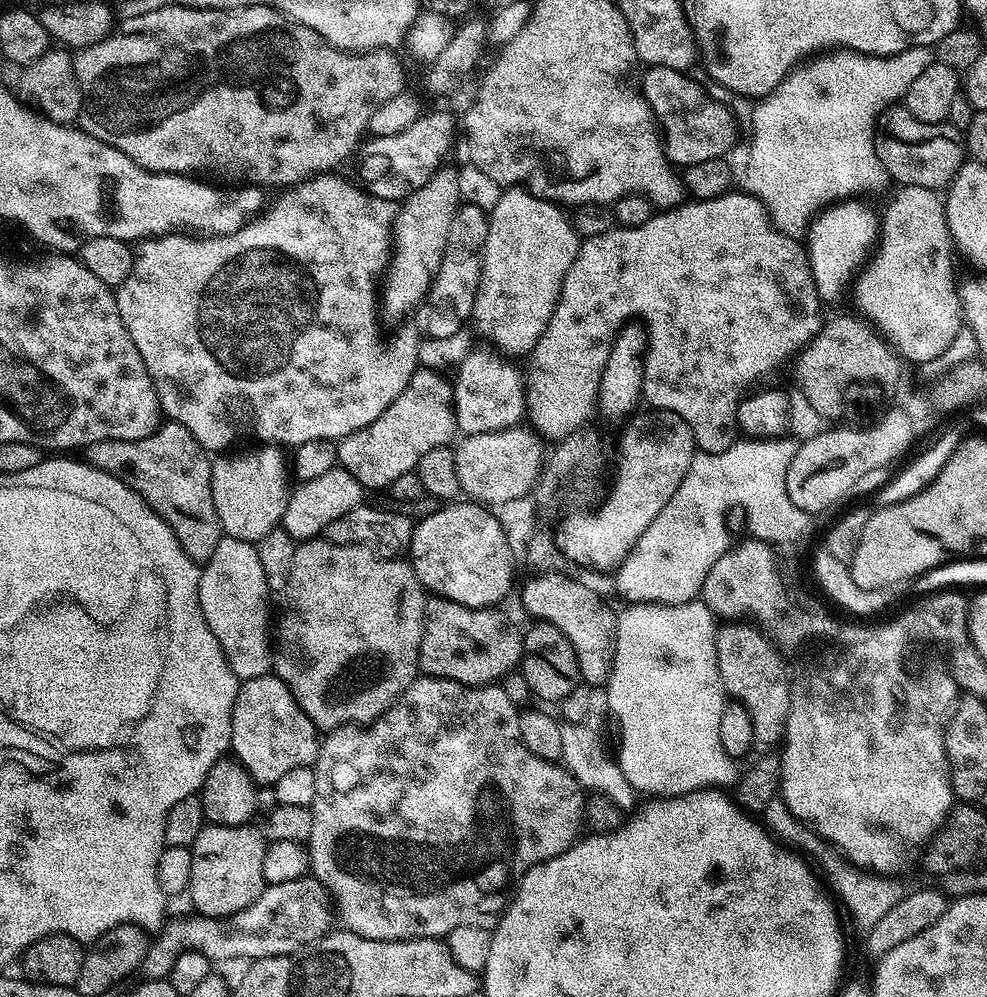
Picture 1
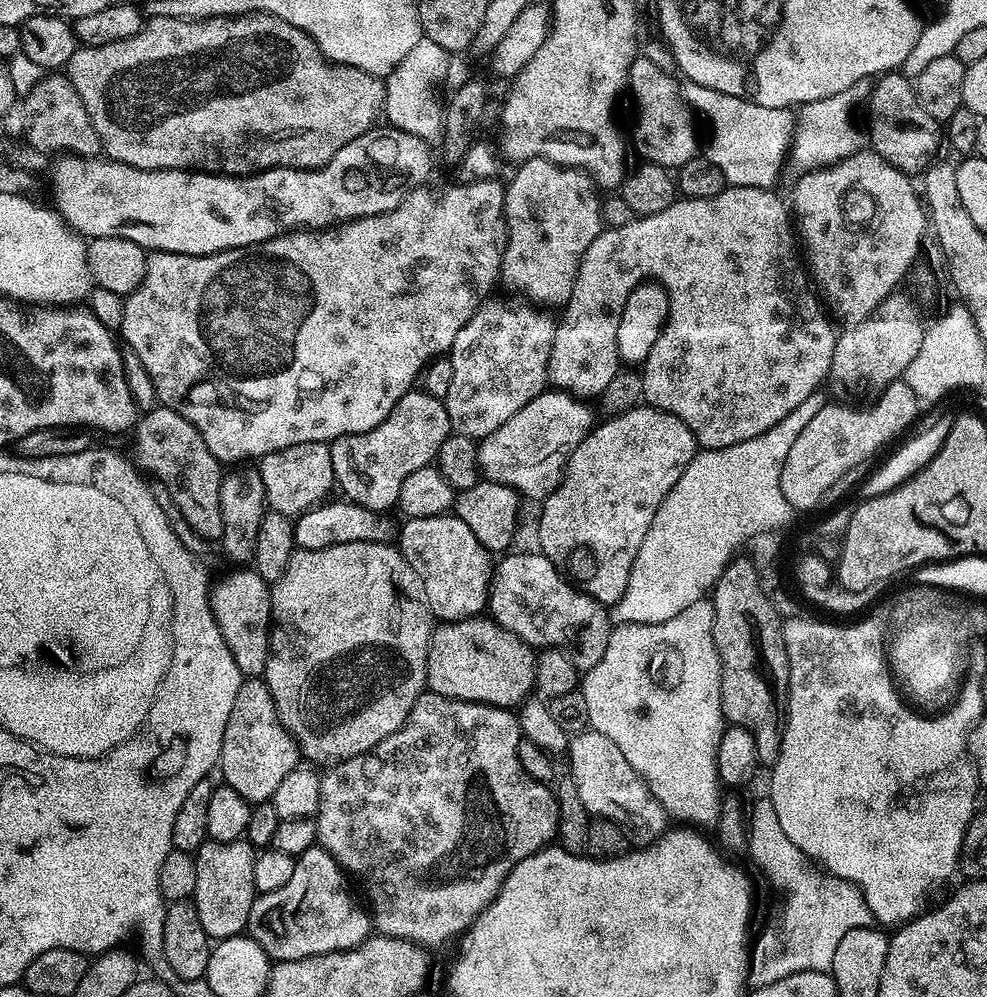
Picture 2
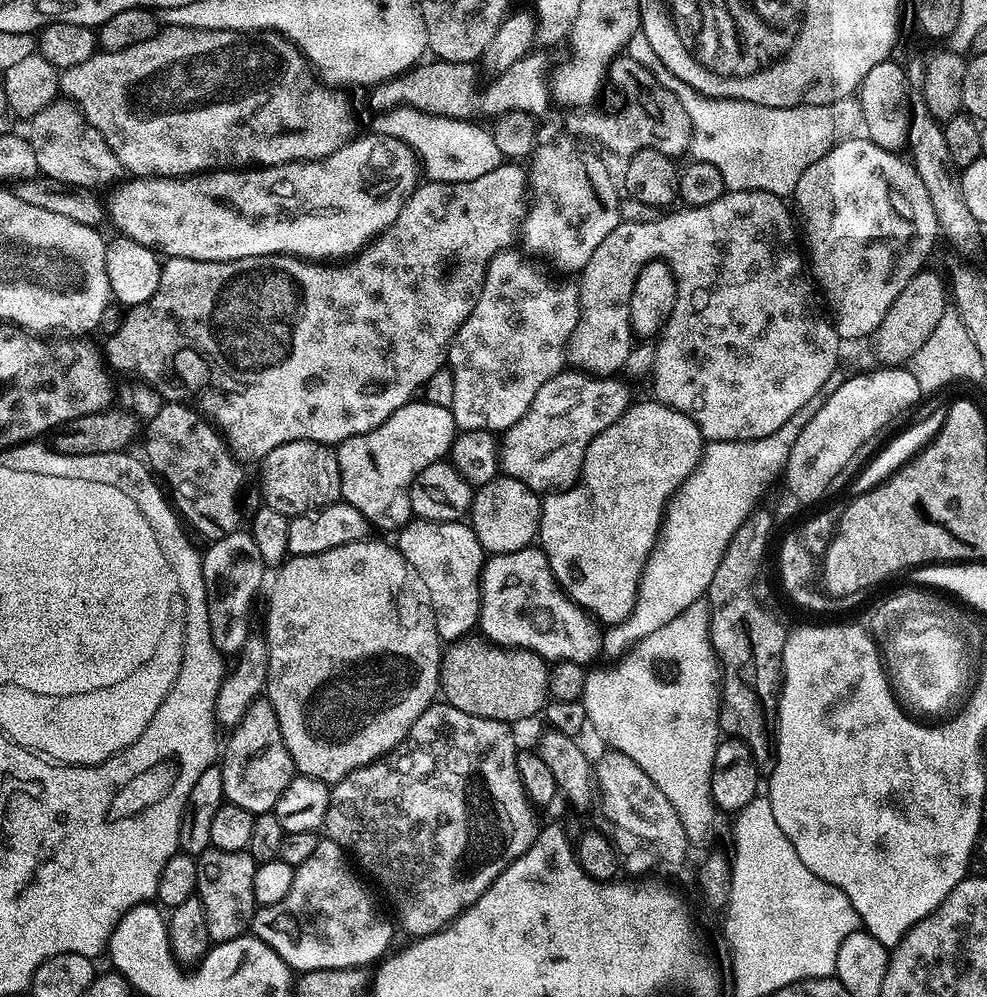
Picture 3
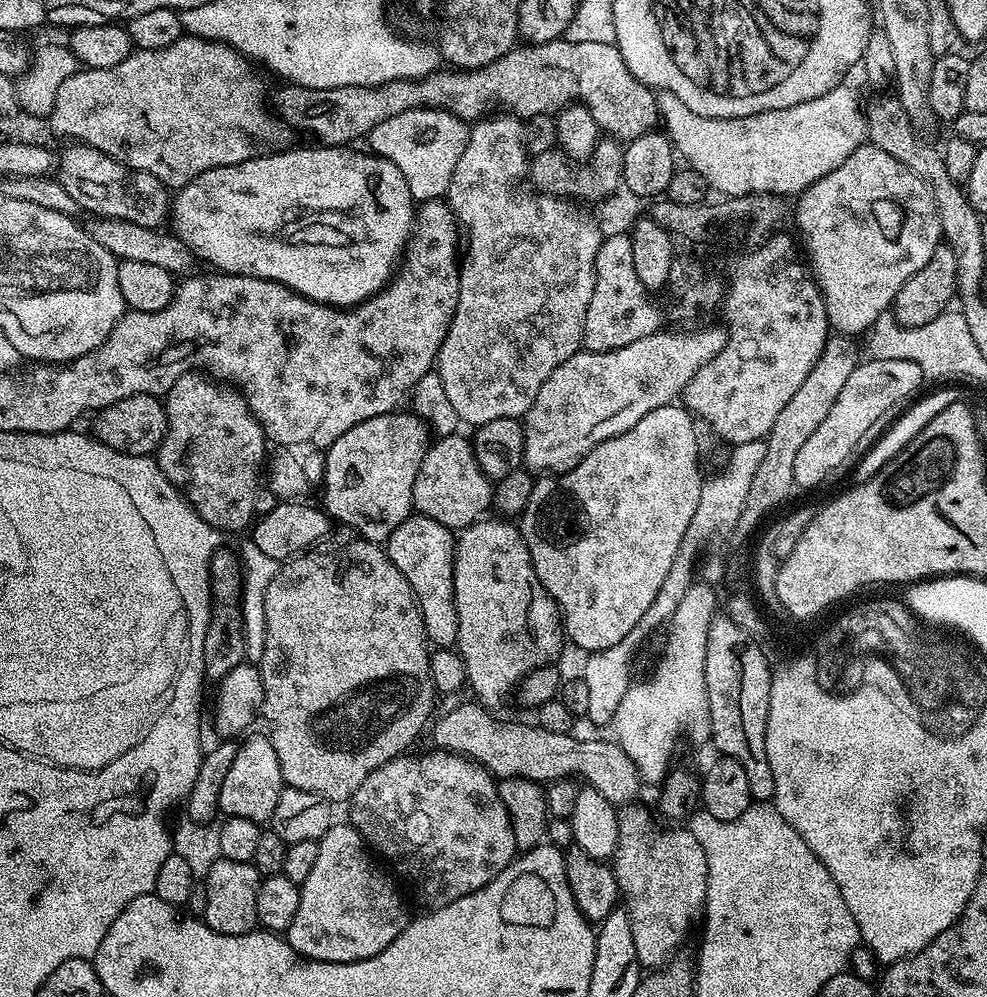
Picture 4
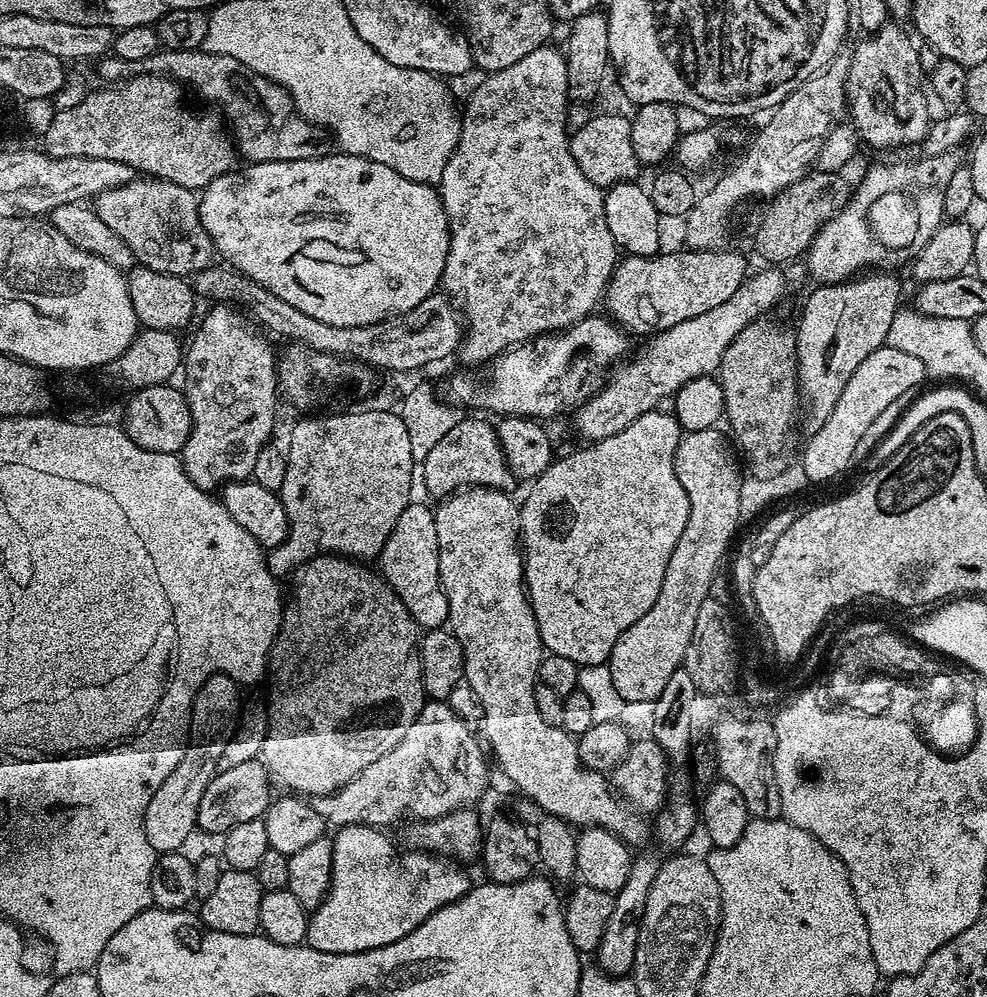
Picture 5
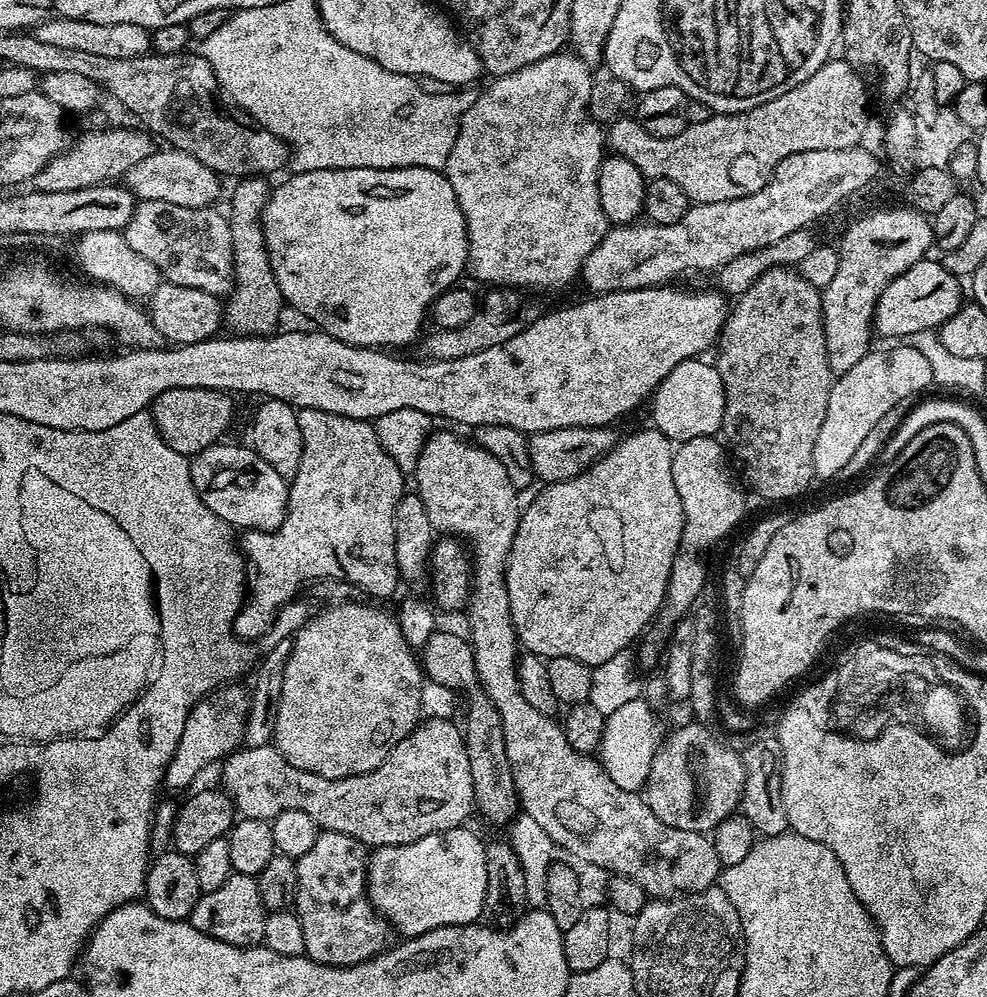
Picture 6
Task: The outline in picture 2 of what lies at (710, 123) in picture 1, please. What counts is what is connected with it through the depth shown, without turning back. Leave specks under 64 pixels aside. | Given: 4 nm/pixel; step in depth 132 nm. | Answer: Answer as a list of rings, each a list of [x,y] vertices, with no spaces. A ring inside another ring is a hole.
[[[645,54],[637,55],[628,71],[627,91],[630,96],[632,92],[636,99],[636,144],[644,155],[643,159],[669,170],[678,170],[693,160],[701,148],[700,140],[696,137],[697,117],[684,98],[681,81],[672,74],[659,68]]]

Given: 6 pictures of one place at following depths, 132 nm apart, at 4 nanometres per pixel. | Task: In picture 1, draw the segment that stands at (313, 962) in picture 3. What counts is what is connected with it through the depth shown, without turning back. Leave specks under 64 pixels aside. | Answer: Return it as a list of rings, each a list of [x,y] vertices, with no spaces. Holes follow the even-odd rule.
[[[311,875],[294,882],[267,885],[264,893],[254,903],[238,910],[232,916],[191,915],[184,916],[181,920],[169,919],[155,933],[146,950],[146,958],[142,958],[140,963],[139,975],[144,980],[163,980],[171,977],[174,962],[178,962],[178,958],[187,952],[197,952],[213,962],[251,962],[267,956],[284,956],[302,946],[313,944],[321,936],[328,935],[334,924],[328,889],[323,888],[320,881]]]

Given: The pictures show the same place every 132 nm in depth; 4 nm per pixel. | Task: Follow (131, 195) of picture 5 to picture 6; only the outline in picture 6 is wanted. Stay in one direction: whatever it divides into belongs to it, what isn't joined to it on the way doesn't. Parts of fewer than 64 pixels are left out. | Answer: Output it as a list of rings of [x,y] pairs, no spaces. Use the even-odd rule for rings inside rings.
[[[139,201],[130,218],[130,222],[122,229],[126,242],[138,250],[142,258],[154,262],[157,271],[167,283],[178,286],[190,286],[194,290],[206,290],[217,298],[227,297],[233,286],[231,226],[223,211],[215,212],[215,207],[191,208],[190,206],[174,206],[174,202]]]

